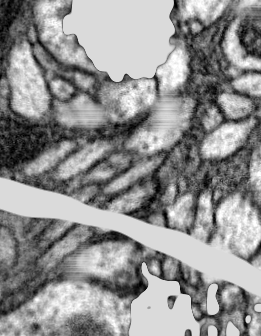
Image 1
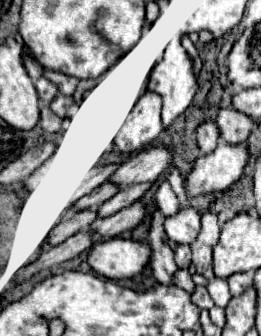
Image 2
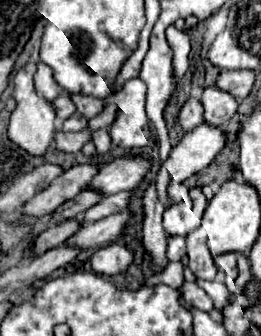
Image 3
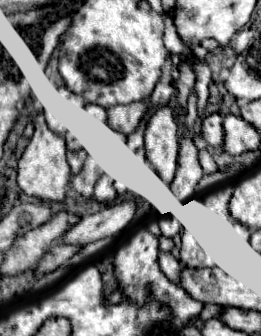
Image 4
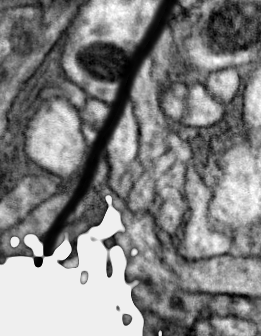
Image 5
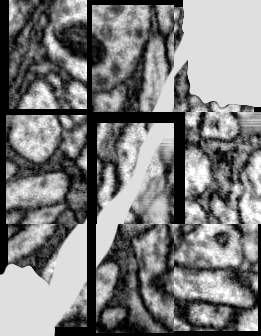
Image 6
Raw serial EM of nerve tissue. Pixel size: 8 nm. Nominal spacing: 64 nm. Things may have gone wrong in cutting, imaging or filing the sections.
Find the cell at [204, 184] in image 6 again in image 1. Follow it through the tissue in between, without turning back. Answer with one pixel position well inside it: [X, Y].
[181, 216]

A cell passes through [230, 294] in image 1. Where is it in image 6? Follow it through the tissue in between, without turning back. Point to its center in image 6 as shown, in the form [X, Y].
[253, 252]

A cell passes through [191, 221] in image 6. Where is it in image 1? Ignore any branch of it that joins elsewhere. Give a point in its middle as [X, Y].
[170, 268]

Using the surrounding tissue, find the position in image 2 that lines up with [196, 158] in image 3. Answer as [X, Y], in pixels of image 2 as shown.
[209, 179]

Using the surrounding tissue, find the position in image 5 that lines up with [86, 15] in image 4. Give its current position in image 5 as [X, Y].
[87, 13]

